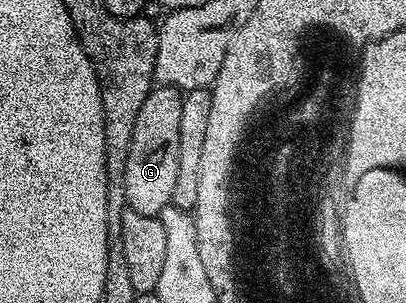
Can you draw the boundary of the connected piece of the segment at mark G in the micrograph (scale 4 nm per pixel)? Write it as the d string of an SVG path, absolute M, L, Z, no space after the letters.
M155 86L150 89L148 98L144 98L144 106L140 106L140 114L136 114L136 126L132 126L132 146L128 150L128 162L124 170L124 194L126 195L126 207L136 214L148 214L158 216L165 208L171 207L172 189L176 187L176 170L180 170L180 106L183 93L177 88Z

